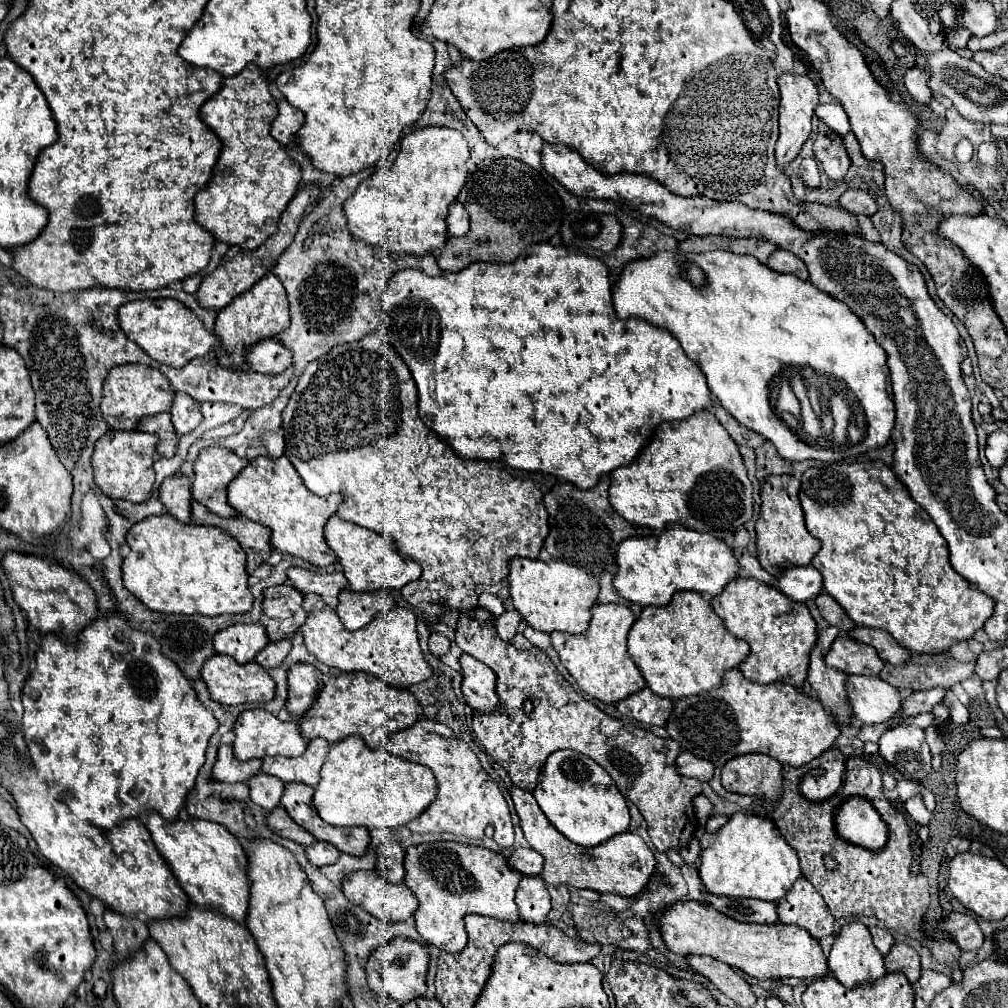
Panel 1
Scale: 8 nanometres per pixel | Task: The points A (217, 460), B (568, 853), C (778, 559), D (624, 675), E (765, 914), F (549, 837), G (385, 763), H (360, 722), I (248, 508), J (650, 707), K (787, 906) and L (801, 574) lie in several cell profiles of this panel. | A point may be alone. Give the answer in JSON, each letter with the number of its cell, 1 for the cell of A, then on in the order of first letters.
{"A":1,"B":2,"C":3,"D":4,"E":5,"F":2,"G":6,"H":7,"I":8,"J":9,"K":10,"L":11}

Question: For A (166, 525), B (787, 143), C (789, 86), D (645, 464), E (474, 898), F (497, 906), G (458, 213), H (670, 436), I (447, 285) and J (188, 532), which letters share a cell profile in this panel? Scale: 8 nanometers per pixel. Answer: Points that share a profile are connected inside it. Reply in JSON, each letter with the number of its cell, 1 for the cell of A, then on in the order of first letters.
{"A":1,"B":2,"C":2,"D":3,"E":4,"F":4,"G":5,"H":3,"I":6,"J":1}

